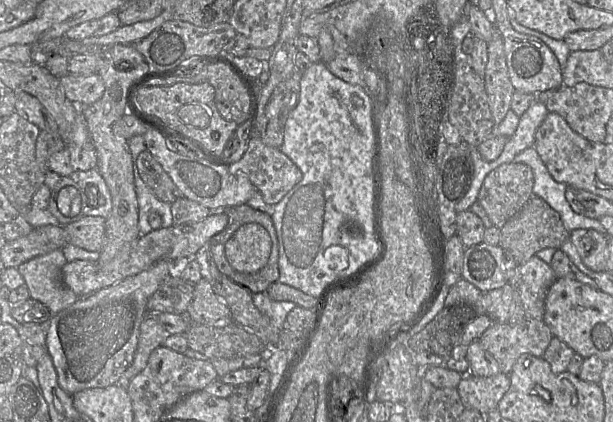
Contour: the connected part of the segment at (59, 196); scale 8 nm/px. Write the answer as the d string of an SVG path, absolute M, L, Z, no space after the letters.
M59 176L56 186L50 192L50 199L47 209L58 220L61 226L66 226L69 223L79 220L79 211L81 209L81 202L85 200L85 189L82 190L78 184L67 176Z

